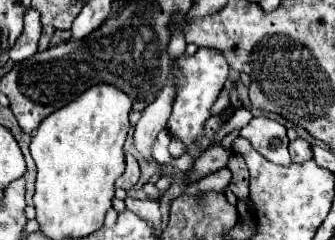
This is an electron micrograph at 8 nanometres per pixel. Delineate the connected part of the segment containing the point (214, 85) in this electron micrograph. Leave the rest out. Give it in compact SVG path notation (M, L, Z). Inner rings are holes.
M200 48L194 56L178 56L174 64L180 64L180 72L184 72L184 80L180 80L180 92L176 92L176 100L172 106L172 116L168 120L168 130L174 138L182 140L188 152L198 158L194 140L204 136L204 122L210 116L210 108L216 102L224 82L228 80L228 62L220 52Z

